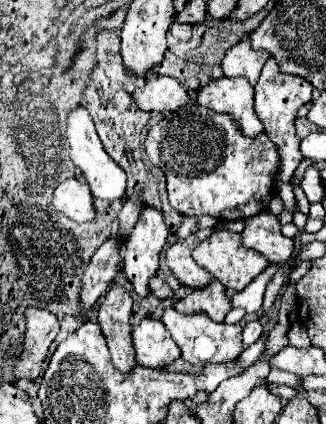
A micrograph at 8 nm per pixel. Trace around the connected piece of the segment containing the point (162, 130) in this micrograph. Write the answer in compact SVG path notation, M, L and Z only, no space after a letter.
M188 104L150 128L146 138L146 152L150 162L164 170L170 204L184 216L210 214L222 222L244 220L268 210L268 204L276 194L278 150L274 142L270 142L264 132L256 138L244 136L230 118L224 118L224 114L216 114L212 110L204 110L198 104Z

